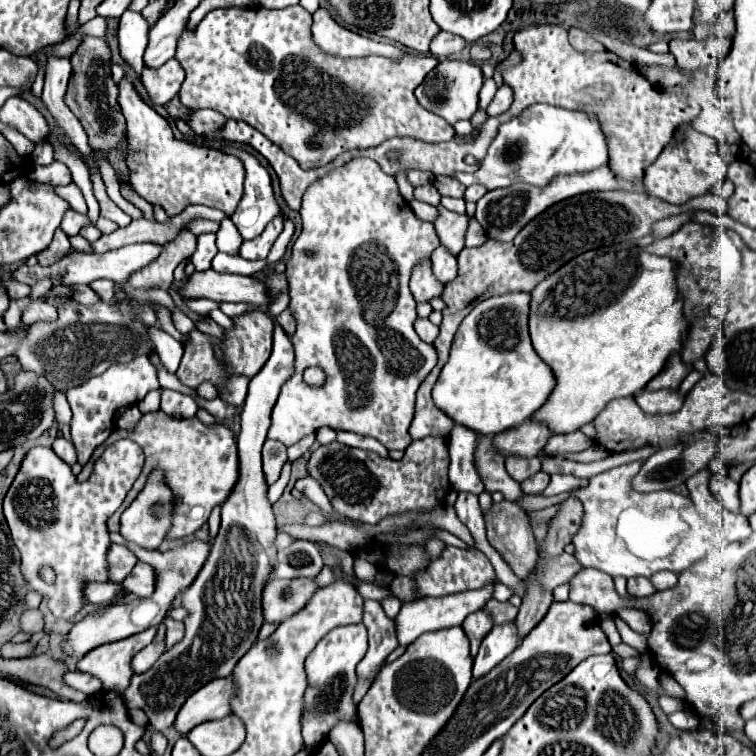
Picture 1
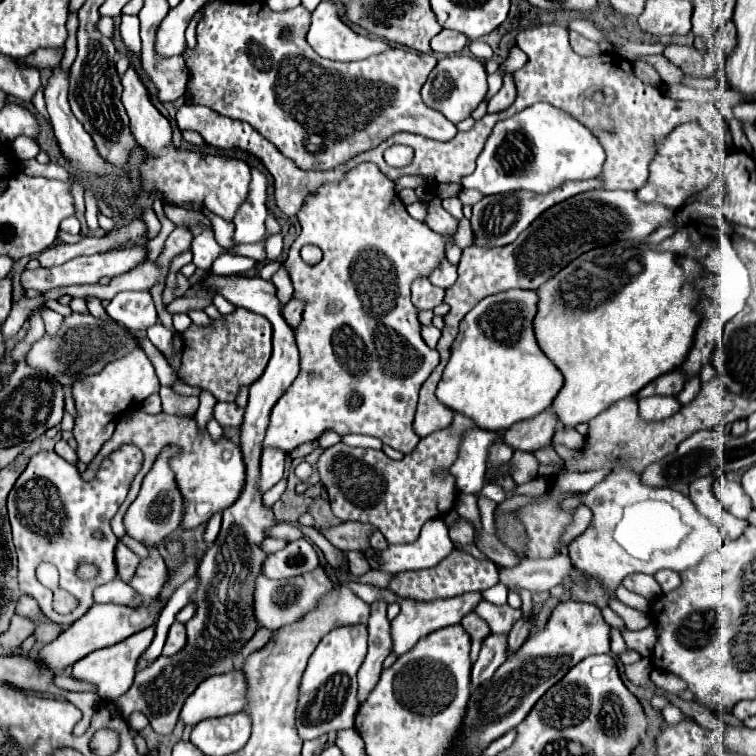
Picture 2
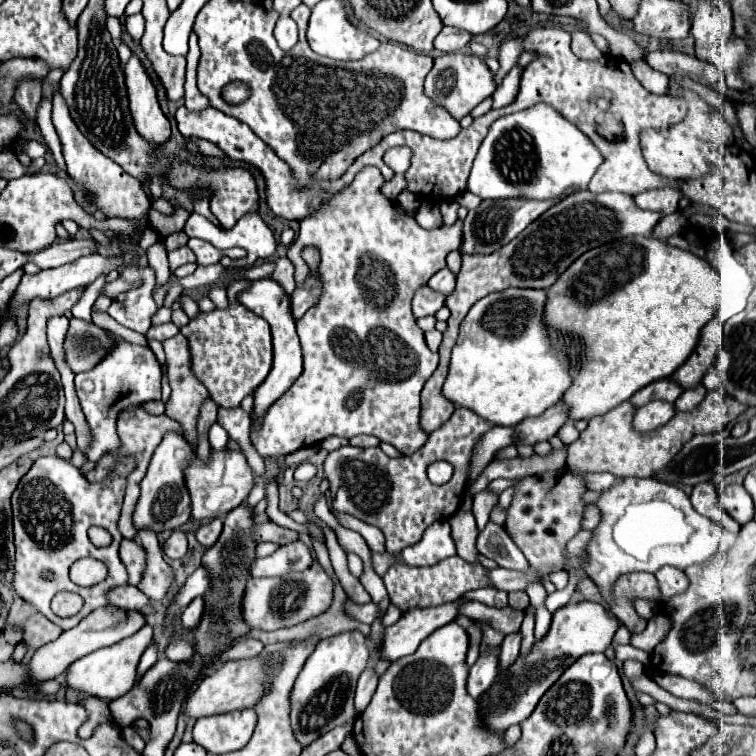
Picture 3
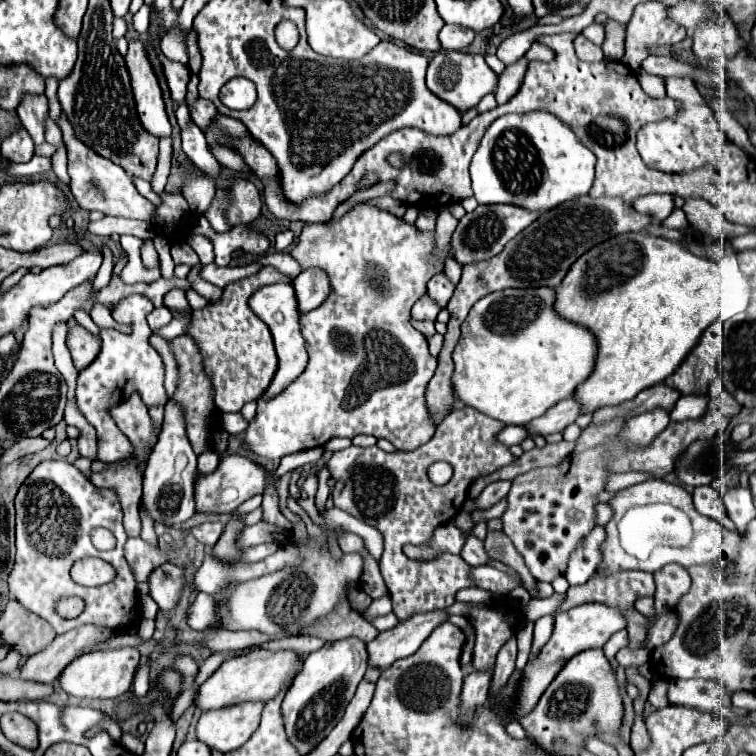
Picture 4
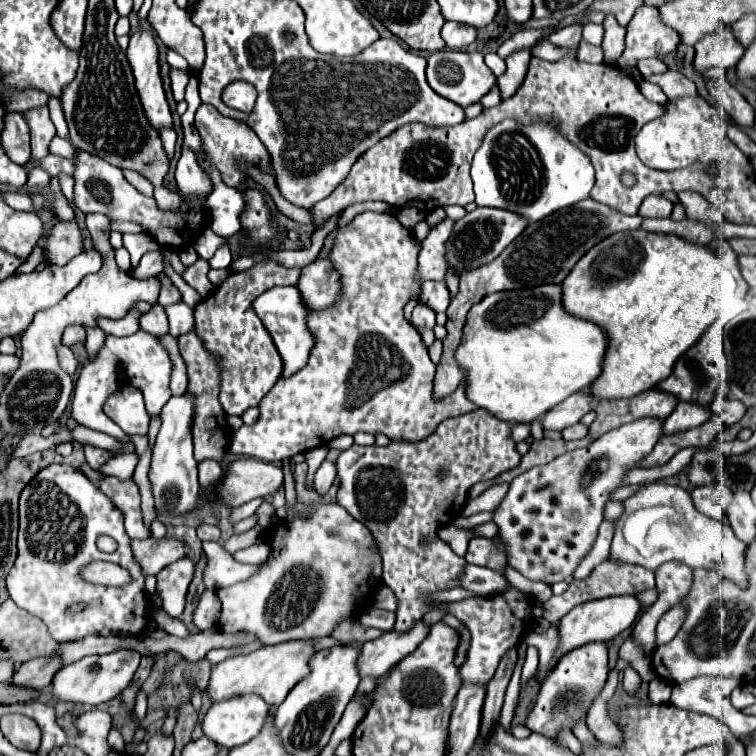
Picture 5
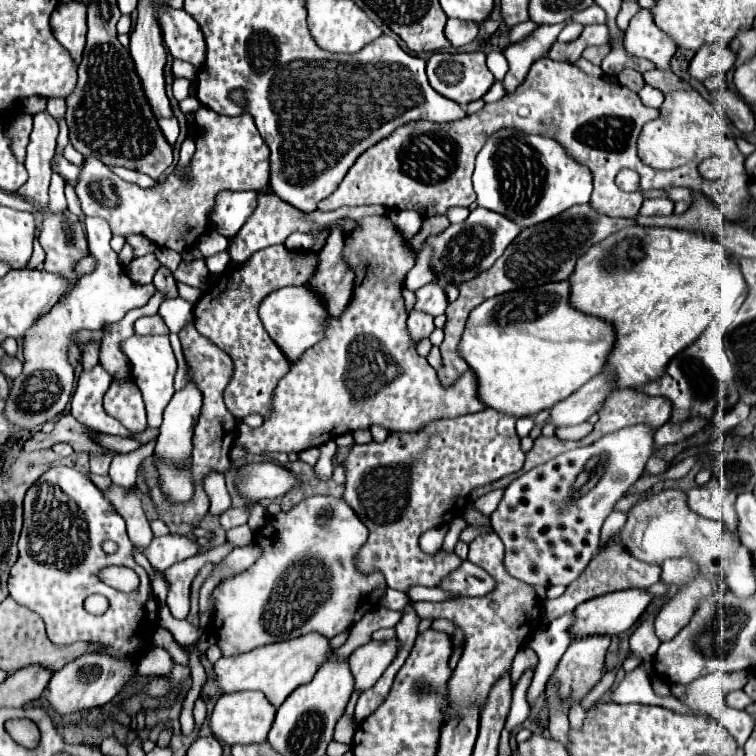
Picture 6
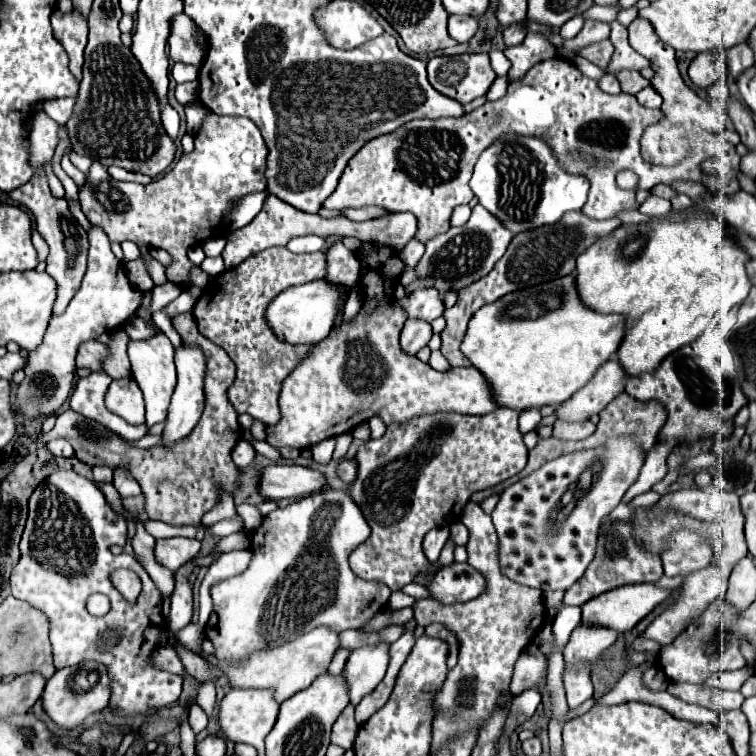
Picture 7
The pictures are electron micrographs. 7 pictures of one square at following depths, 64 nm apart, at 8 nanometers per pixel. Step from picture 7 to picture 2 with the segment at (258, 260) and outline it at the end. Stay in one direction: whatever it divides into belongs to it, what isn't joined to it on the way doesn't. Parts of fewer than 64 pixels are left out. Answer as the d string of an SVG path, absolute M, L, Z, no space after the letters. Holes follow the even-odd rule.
M236 308L236 312L224 316L224 320L214 320L208 328L196 326L192 324L184 334L184 356L182 356L182 364L178 370L178 376L184 384L188 386L198 386L204 390L210 390L216 400L222 402L234 402L238 388L242 384L250 386L252 380L256 380L256 376L260 376L260 372L264 372L268 360L270 360L270 352L272 352L272 326L270 322L254 312L248 312L244 308Z

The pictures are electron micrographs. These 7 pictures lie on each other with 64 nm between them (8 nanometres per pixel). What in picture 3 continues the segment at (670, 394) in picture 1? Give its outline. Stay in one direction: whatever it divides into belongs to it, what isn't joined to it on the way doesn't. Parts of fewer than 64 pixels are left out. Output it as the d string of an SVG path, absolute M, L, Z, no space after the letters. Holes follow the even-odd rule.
M652 400L652 402L648 402L636 410L634 428L640 432L654 430L658 426L664 426L674 414L676 414L674 404L664 402L664 400Z

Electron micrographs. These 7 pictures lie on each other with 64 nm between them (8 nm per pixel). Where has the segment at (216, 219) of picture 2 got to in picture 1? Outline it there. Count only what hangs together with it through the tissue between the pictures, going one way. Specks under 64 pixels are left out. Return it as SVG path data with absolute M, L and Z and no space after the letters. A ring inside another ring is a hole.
M230 218L220 222L220 230L216 232L216 246L220 252L226 252L230 256L238 256L238 248L242 244L240 232L236 232L236 226Z

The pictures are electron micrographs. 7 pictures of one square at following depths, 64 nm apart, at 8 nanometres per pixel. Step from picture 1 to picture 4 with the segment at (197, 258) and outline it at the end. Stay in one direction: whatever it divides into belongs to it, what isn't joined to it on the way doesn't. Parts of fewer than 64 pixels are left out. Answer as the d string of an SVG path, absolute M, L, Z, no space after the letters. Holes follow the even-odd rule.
M190 236L188 238L188 244L194 248L194 252L200 256L200 262L202 264L210 264L214 262L214 248L212 248L212 242L204 236Z

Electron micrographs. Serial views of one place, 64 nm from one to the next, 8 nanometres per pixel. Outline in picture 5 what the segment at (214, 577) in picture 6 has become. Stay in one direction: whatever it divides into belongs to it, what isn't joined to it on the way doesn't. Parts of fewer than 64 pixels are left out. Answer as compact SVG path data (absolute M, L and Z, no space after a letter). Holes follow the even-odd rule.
M254 544L246 550L238 550L234 552L234 560L242 562L242 564L262 564L264 558L268 558L270 554L270 546L266 544Z

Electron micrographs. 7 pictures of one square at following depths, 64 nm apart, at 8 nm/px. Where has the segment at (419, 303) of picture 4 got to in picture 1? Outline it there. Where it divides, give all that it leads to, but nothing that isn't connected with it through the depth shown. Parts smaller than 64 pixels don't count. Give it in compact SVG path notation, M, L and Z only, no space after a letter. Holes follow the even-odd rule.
M428 258L420 260L416 264L416 268L412 270L410 290L412 290L416 302L428 302L430 298L442 294L442 284L436 280L436 276L432 272L432 262Z

